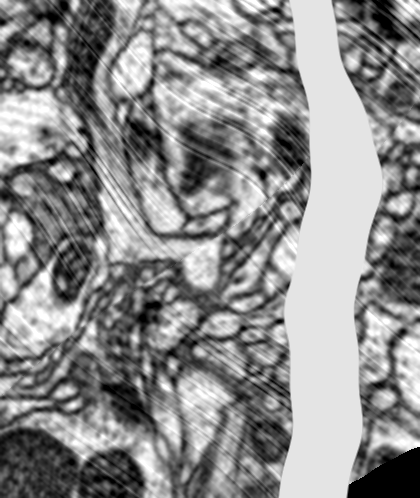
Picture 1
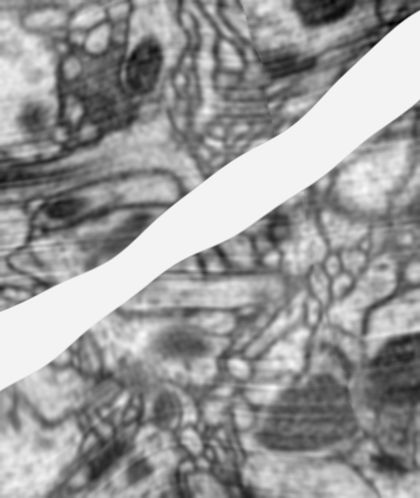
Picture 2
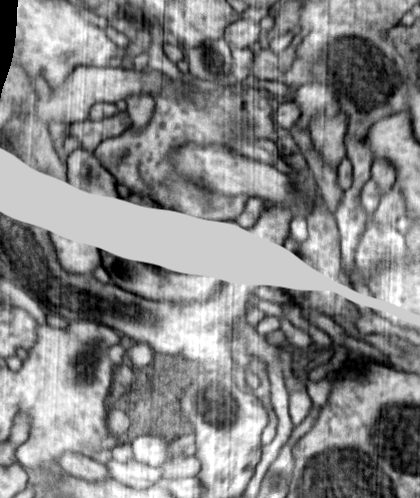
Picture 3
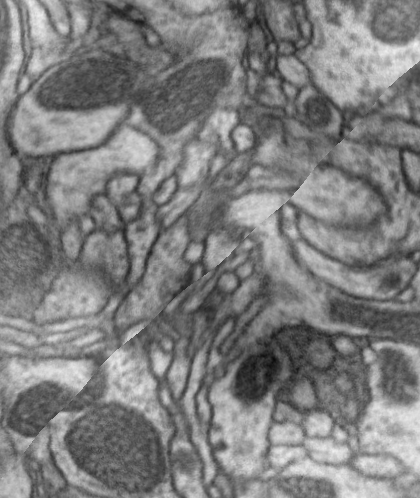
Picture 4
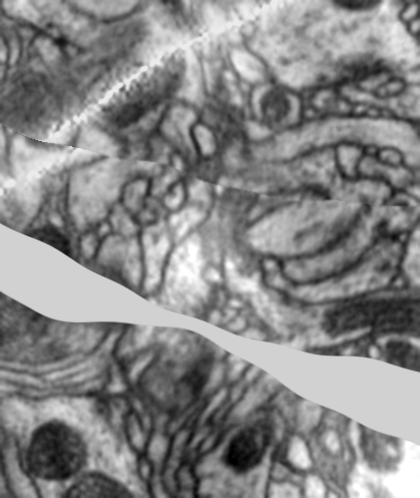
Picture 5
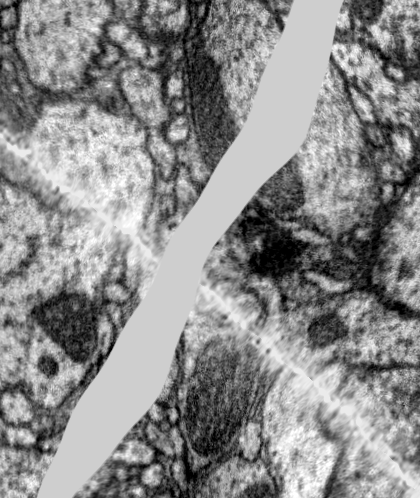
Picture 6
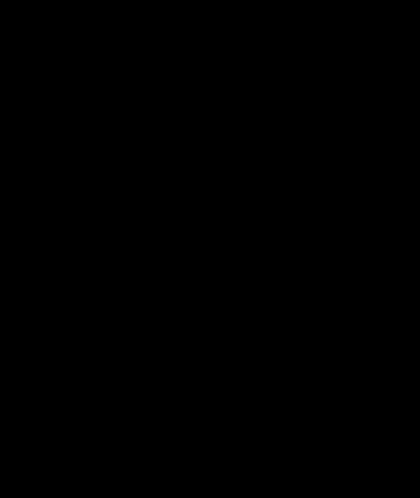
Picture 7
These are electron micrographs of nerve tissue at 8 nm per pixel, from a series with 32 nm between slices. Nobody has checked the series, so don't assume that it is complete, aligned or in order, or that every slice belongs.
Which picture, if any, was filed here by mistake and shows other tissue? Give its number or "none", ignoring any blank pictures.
6

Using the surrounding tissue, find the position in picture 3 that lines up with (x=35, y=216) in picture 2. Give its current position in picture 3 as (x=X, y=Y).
(x=101, y=259)

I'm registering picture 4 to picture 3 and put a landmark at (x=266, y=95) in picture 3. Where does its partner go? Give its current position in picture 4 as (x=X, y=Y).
(x=263, y=120)

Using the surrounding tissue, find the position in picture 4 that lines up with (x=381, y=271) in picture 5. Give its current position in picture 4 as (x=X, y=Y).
(x=388, y=284)

